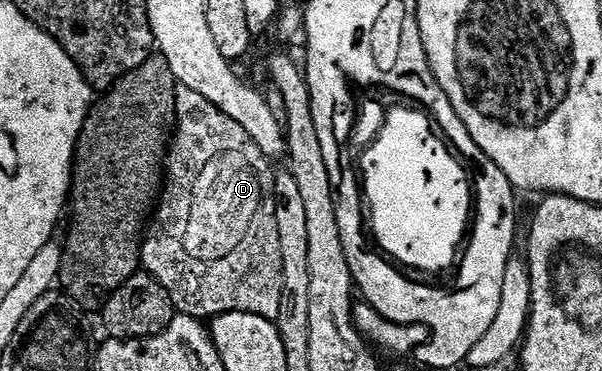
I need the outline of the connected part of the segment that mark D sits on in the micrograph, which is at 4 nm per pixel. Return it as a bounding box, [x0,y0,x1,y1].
[142,88,282,322]

